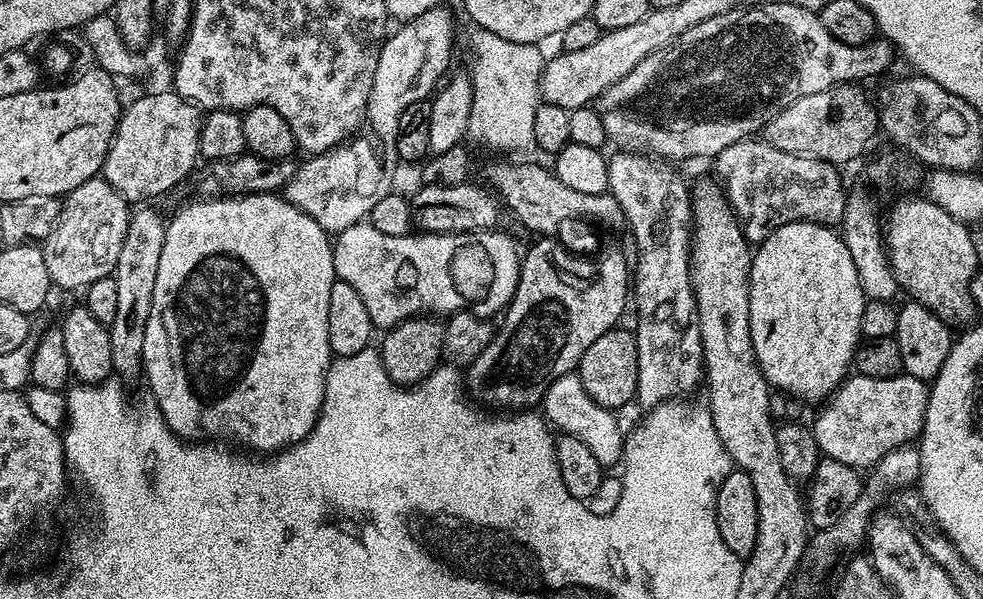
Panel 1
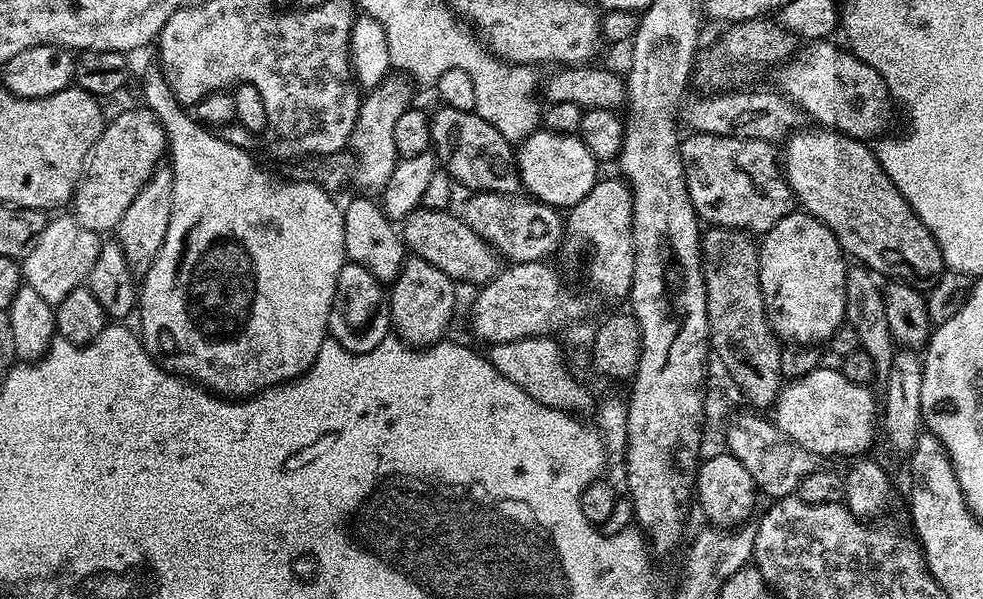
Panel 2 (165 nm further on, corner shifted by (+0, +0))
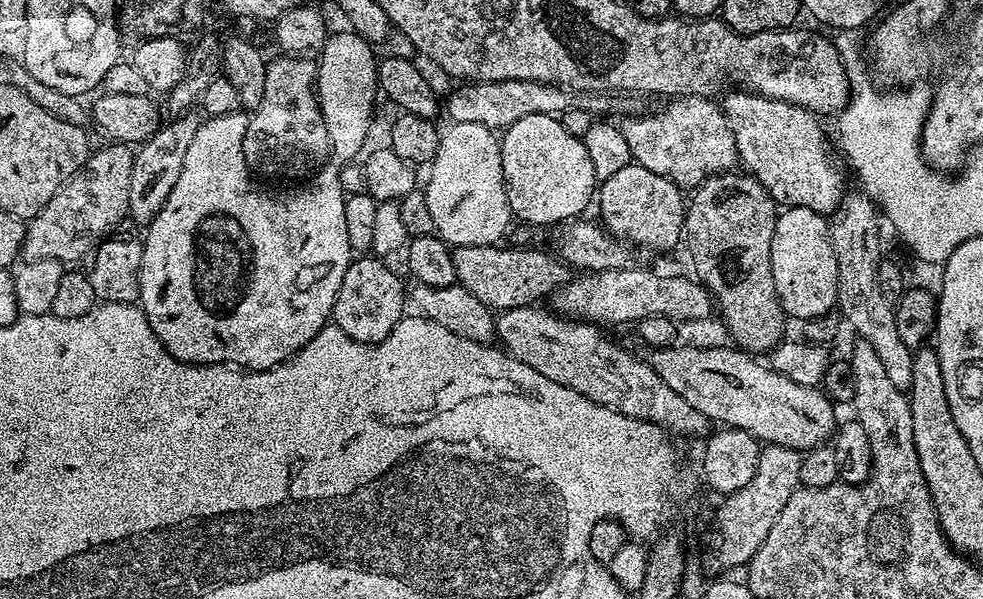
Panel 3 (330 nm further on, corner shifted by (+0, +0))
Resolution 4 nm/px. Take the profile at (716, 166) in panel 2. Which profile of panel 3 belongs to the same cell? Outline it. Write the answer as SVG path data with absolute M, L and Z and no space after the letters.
M681 96L653 116L629 116L619 125L632 160L654 174L675 182L681 190L695 190L709 176L737 167L736 143L721 105L707 96Z

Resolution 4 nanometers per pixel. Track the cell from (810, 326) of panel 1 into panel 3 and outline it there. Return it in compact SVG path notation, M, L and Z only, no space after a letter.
M788 206L777 215L772 239L772 273L780 306L796 322L813 320L837 307L838 262L832 249L829 221L821 213Z

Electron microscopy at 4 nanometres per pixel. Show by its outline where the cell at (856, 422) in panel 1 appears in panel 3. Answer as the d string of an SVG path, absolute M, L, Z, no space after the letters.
M673 346L670 348L658 348L651 353L650 363L652 369L658 374L658 378L662 382L666 382L666 386L670 386L670 390L674 390L674 394L678 394L682 398L686 398L686 402L690 402L690 406L694 410L698 410L702 414L706 414L706 418L710 422L717 420L717 425L727 426L730 428L740 428L744 432L748 432L751 436L756 437L757 440L763 442L765 445L781 444L787 448L794 448L797 450L807 450L810 448L817 448L819 444L825 443L837 431L838 419L836 420L836 412L833 401L828 399L827 392L821 390L819 387L810 384L799 384L790 378L786 378L782 374L773 372L767 363L759 364L755 355L749 354L735 346L727 346L728 348L680 348L681 346Z

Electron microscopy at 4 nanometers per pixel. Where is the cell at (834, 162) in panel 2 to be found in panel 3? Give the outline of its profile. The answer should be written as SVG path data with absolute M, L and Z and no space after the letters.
M732 90L722 100L722 111L734 134L736 155L745 164L747 171L767 190L772 199L780 206L809 208L821 214L835 213L845 195L844 176L838 165L828 153L828 144L824 141L824 128L815 112L808 112L797 104L771 100L765 96L749 94L744 90Z

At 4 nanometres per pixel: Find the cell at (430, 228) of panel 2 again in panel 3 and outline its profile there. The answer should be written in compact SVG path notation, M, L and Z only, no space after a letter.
M495 243L488 245L462 245L452 252L452 261L458 283L478 302L487 308L527 308L535 305L542 296L560 289L570 279L570 269L563 260L551 251L535 252L532 248L500 248Z

